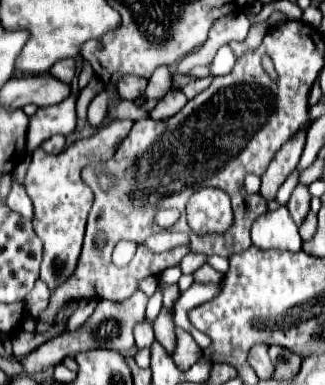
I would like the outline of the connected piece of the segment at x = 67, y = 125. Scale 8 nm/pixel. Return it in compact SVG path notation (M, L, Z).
M69 95L65 101L51 105L51 107L39 107L37 113L29 121L27 131L27 147L29 153L37 149L43 139L49 139L51 135L71 135L75 131L75 101L77 95Z

